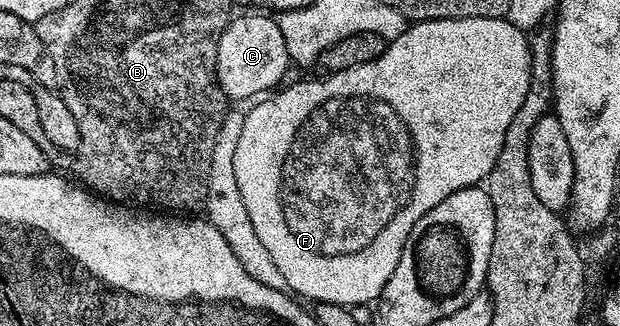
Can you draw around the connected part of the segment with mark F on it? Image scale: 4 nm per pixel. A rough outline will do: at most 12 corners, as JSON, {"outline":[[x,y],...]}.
{"outline":[[412,22],[243,117],[235,183],[298,298],[376,302],[480,186],[526,30]]}

